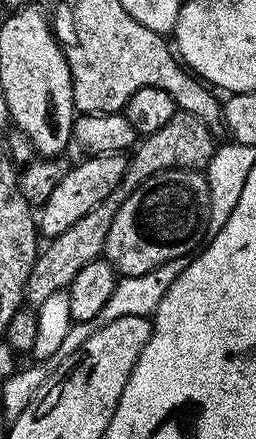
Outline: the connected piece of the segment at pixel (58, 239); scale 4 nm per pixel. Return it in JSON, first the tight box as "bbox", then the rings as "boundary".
{"bbox":[25,110,202,306],"boundary":[[[179,110],[173,115],[171,122],[167,122],[167,126],[144,137],[132,149],[133,157],[127,160],[124,165],[121,180],[118,181],[117,188],[108,196],[108,202],[102,202],[93,211],[83,214],[83,218],[79,218],[79,222],[75,222],[70,228],[63,230],[63,234],[52,237],[46,243],[49,244],[46,248],[44,245],[43,251],[33,264],[29,281],[25,287],[28,303],[33,303],[30,305],[40,306],[43,302],[47,302],[47,298],[51,298],[51,294],[68,289],[75,274],[79,274],[79,270],[83,270],[83,266],[87,266],[104,253],[107,230],[111,230],[113,221],[114,206],[122,204],[126,196],[133,189],[139,187],[145,179],[152,176],[154,172],[165,172],[168,168],[197,170],[202,167],[201,148],[199,145],[193,144],[193,127],[195,127],[193,115]]]}

